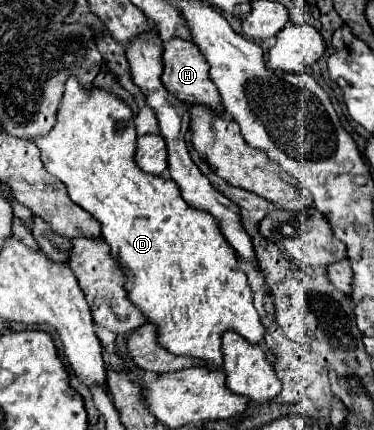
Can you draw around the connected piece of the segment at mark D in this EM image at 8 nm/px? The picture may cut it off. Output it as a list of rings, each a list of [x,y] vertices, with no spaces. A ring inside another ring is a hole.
[[[71,76],[67,82],[65,82],[65,94],[63,94],[63,100],[57,108],[57,122],[53,126],[53,130],[49,130],[49,134],[45,136],[39,136],[35,138],[33,142],[37,144],[37,148],[41,150],[41,160],[47,168],[47,172],[51,172],[53,176],[57,176],[65,186],[67,186],[67,192],[69,192],[69,198],[81,206],[83,210],[87,210],[93,218],[99,220],[101,224],[101,230],[103,230],[103,238],[105,242],[111,246],[111,254],[119,260],[121,268],[125,270],[125,290],[129,294],[129,298],[133,300],[133,304],[149,318],[149,322],[153,322],[157,326],[157,332],[159,332],[159,344],[163,348],[167,348],[171,354],[177,354],[177,356],[193,356],[193,358],[201,358],[207,362],[207,366],[211,364],[211,368],[221,368],[223,364],[223,352],[221,352],[221,334],[225,330],[239,330],[239,334],[249,340],[249,342],[261,342],[263,338],[263,324],[261,324],[261,318],[259,318],[259,312],[255,310],[253,306],[253,292],[247,284],[247,276],[237,268],[237,254],[233,250],[233,246],[225,240],[225,236],[221,234],[219,226],[217,226],[217,220],[205,212],[205,210],[197,210],[197,208],[191,208],[183,198],[181,198],[181,192],[179,192],[179,186],[173,182],[173,180],[167,180],[167,178],[161,178],[161,176],[153,176],[153,174],[145,174],[137,164],[135,164],[135,140],[137,140],[137,134],[135,134],[135,124],[133,124],[133,112],[127,104],[123,104],[123,100],[119,96],[115,96],[113,92],[109,90],[103,90],[103,88],[97,88],[97,86],[81,86],[77,76]]]

